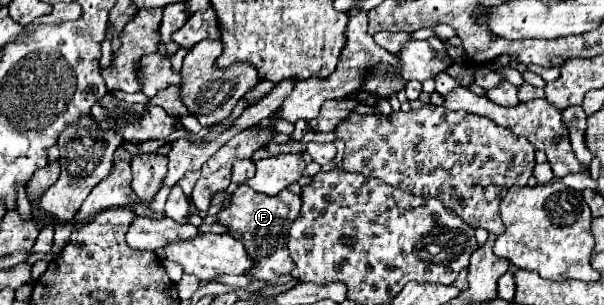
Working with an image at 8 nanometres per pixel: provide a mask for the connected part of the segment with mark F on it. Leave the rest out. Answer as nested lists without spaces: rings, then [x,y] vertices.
[[[241,184],[231,196],[231,204],[219,210],[217,224],[223,224],[231,236],[239,238],[245,244],[247,254],[253,258],[253,270],[249,270],[253,280],[277,282],[281,274],[289,274],[295,268],[295,262],[287,252],[287,236],[299,210],[301,198],[297,194],[283,190],[277,196],[265,196],[251,190],[247,184]]]

